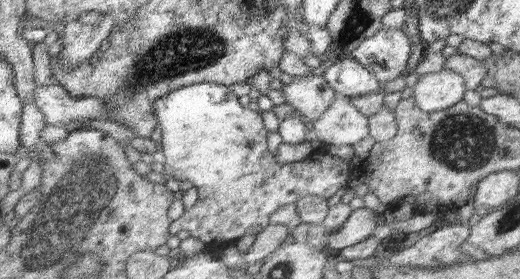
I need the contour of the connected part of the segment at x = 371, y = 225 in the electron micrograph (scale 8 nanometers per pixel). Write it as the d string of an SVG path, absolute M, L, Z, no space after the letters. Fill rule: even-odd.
M359 208L354 211L351 218L339 232L327 235L327 245L324 248L337 253L345 247L353 247L361 241L369 239L371 235L382 232L383 228L377 223L377 213L368 208Z

